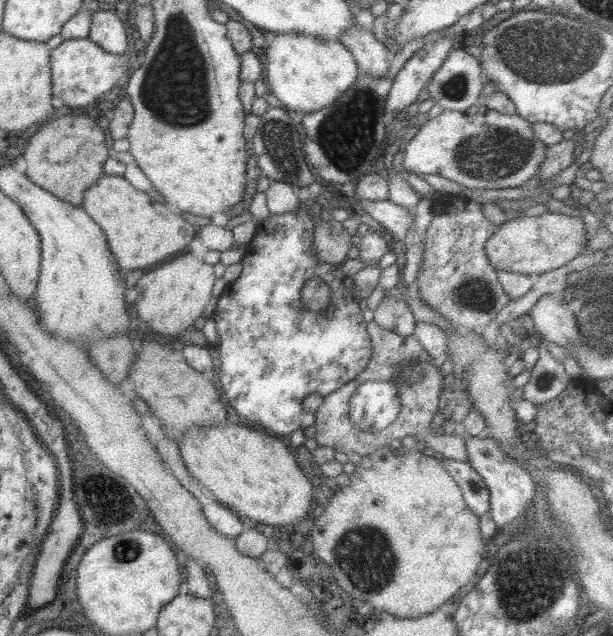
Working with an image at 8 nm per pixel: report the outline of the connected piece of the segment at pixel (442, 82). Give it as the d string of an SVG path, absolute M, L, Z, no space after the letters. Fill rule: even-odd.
M452 49L428 82L429 99L444 111L463 111L480 103L484 84L479 64L465 49Z

